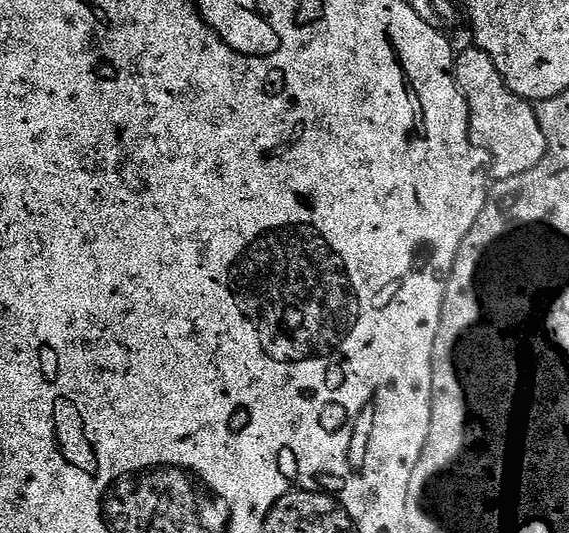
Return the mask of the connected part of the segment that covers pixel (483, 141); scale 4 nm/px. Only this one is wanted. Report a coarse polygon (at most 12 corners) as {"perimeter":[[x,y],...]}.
{"perimeter":[[481,47],[455,59],[469,135],[494,180],[527,173],[547,140]]}

